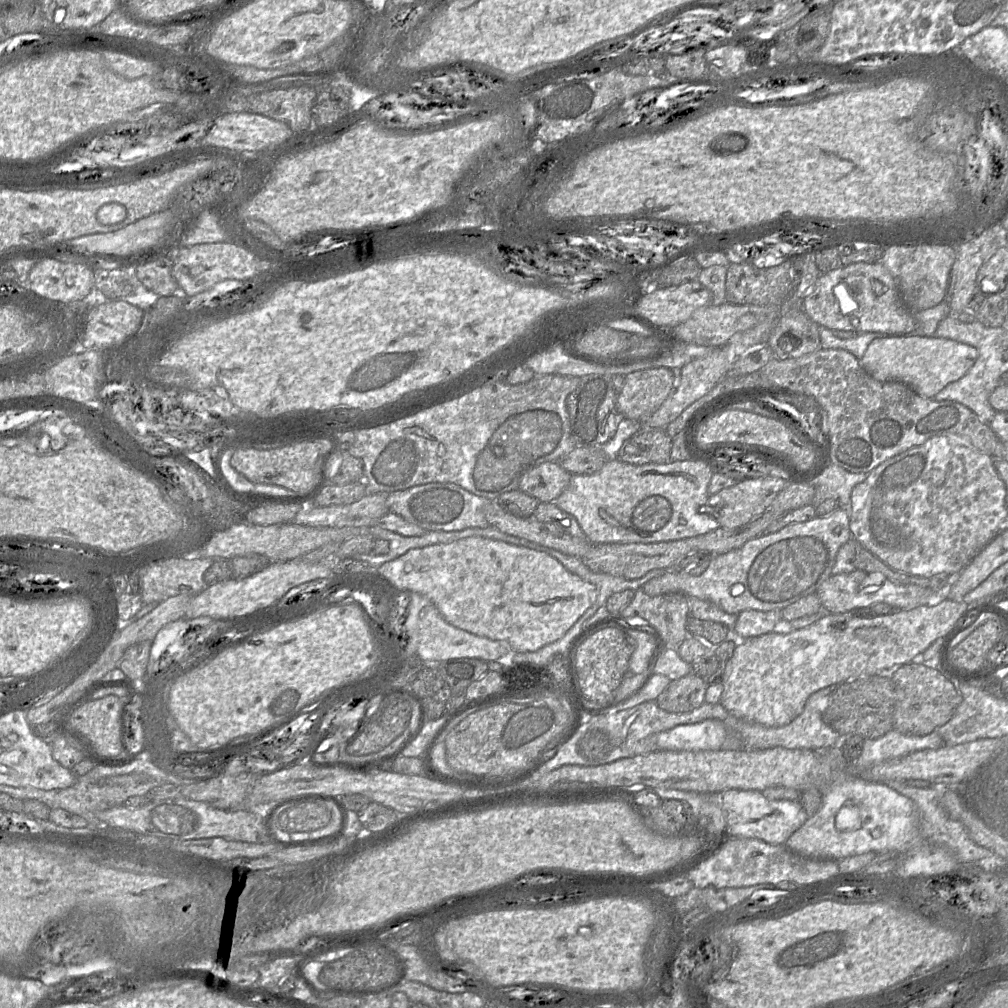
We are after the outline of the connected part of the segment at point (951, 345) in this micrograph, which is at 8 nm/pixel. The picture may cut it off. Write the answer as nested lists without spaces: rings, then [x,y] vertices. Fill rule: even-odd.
[[[894,335],[874,339],[860,359],[861,367],[878,381],[900,381],[925,398],[934,398],[948,384],[962,378],[978,358],[976,348],[936,336]]]

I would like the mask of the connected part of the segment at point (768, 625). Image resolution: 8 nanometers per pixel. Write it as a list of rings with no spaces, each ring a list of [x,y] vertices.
[[[782,609],[771,611],[745,610],[737,615],[734,631],[742,637],[756,637],[773,631],[782,619]]]

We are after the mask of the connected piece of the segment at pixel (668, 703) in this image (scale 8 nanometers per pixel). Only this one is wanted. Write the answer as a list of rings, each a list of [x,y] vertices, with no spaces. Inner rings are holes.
[[[690,673],[673,680],[657,697],[657,705],[669,713],[687,713],[699,708],[705,702],[709,684],[702,677]]]

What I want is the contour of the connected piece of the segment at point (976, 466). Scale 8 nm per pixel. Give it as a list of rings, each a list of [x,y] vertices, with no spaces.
[[[958,435],[938,436],[927,440],[922,445],[913,447],[887,459],[869,472],[863,482],[857,484],[852,489],[849,527],[852,538],[858,544],[861,544],[877,558],[897,571],[924,578],[931,578],[937,574],[957,576],[997,536],[998,527],[1007,515],[1005,499],[1006,487],[993,465],[993,458],[991,456],[971,448],[970,441],[967,438],[962,438]]]

